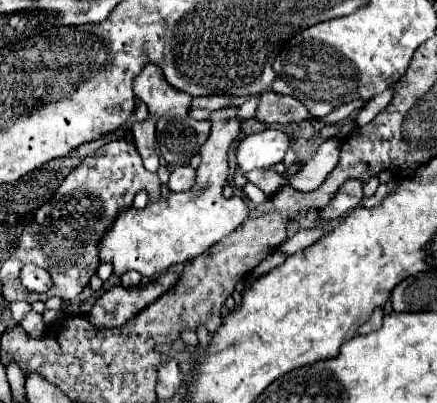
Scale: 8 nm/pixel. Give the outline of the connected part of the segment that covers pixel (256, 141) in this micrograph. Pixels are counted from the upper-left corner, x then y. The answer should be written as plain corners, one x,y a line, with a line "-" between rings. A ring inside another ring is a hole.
263,130
259,134
247,134
239,140
235,148
235,160
237,166
243,172
255,170
255,168
269,168
277,162
283,162
285,150
289,148
291,140
279,132
279,130

